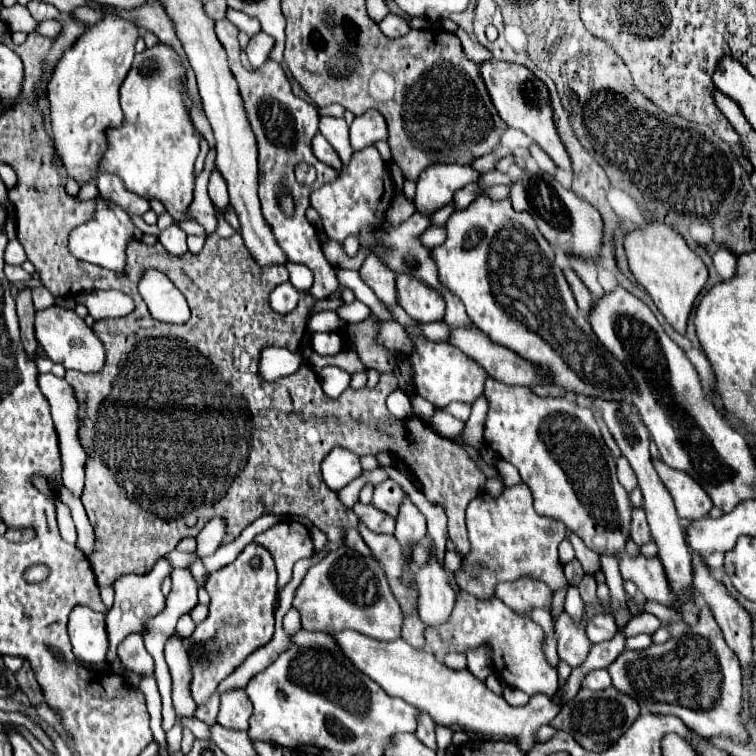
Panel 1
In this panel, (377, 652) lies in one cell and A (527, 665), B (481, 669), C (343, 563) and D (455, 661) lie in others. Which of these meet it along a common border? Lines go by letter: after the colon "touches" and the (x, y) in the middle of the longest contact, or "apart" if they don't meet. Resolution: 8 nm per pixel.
A: touches (543, 694)
B: touches (474, 676)
C: touches (365, 635)
D: touches (450, 668)

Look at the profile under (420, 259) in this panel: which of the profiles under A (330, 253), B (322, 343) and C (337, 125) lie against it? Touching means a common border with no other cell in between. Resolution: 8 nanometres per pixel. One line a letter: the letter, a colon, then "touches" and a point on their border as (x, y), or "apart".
A: touches (332, 240)
B: apart
C: touches (349, 159)

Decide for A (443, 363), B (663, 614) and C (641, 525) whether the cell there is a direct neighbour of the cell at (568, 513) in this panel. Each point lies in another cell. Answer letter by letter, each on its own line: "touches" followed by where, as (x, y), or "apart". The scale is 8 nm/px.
A: touches (484, 384)
B: touches (659, 602)
C: touches (630, 524)

